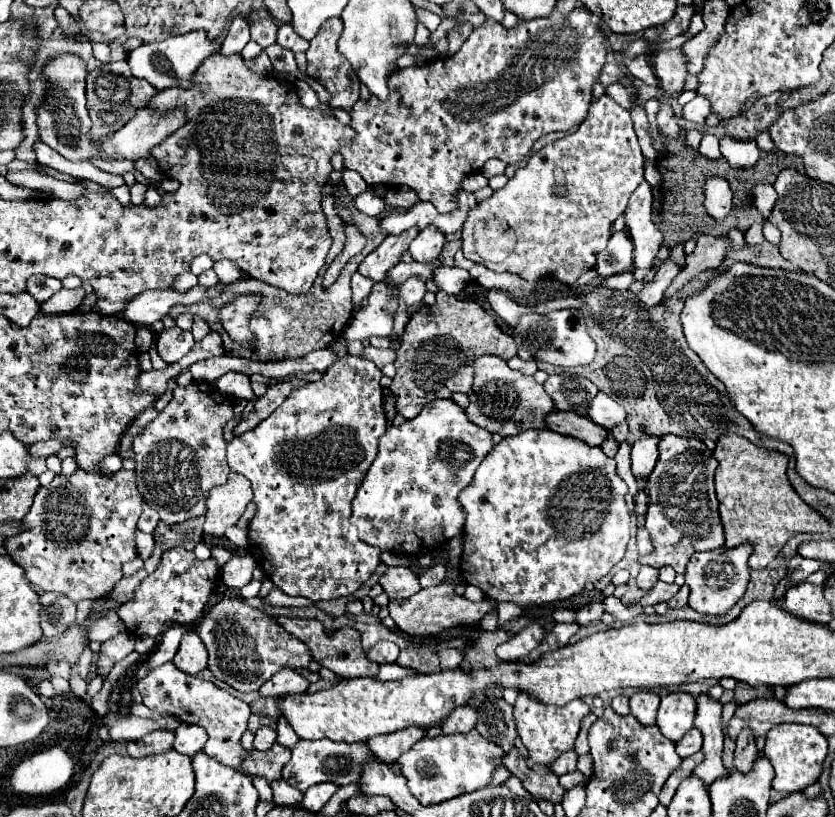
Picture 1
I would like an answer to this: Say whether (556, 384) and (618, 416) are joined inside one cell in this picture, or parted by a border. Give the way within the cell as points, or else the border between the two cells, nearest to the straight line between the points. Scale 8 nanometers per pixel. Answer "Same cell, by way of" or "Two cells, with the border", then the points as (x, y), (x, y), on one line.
Two cells, with the border (588, 416), (589, 405), (591, 405), (591, 401), (593, 401), (593, 399), (595, 399), (595, 397), (597, 396), (597, 393), (600, 392)

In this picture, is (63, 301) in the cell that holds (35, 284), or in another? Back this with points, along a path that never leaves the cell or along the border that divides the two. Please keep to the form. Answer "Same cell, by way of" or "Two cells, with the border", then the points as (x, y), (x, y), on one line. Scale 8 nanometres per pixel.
Two cells, with the border (40, 304), (43, 304), (45, 303), (45, 301), (48, 301), (51, 297), (53, 297), (53, 295), (55, 295), (55, 293), (58, 293), (62, 288)

